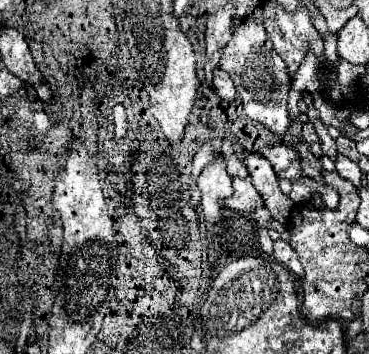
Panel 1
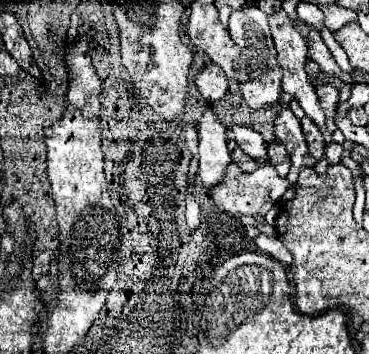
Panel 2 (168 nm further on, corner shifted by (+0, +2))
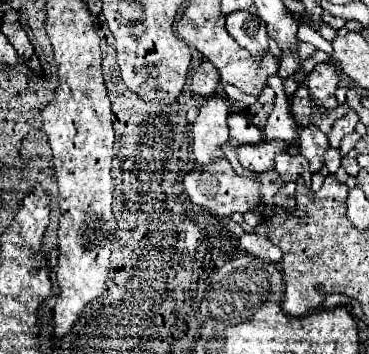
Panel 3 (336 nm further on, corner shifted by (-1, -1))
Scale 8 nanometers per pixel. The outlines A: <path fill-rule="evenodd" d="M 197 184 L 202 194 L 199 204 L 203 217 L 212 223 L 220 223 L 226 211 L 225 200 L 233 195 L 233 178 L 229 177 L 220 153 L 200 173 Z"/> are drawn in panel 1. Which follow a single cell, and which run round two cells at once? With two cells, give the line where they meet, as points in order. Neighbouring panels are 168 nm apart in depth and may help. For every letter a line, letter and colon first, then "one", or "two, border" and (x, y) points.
A: one

